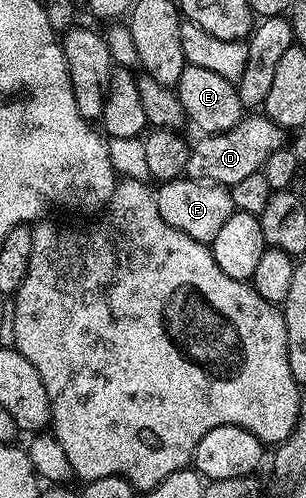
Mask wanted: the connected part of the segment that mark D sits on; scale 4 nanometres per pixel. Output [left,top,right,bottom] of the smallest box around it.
[185,115,284,187]

